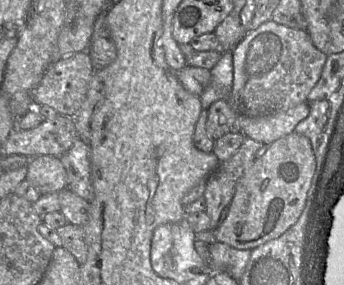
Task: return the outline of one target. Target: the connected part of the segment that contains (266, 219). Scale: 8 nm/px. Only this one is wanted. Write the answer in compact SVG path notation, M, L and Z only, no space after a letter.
M295 131L270 143L266 152L257 158L237 183L236 192L228 207L228 214L214 230L218 242L238 250L253 250L276 239L293 226L302 213L311 180L315 173L315 155L309 139Z

